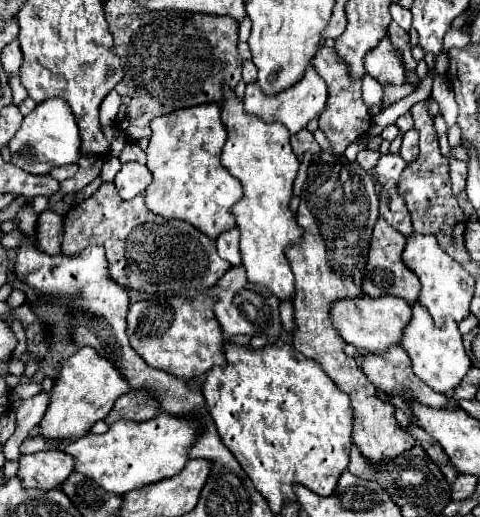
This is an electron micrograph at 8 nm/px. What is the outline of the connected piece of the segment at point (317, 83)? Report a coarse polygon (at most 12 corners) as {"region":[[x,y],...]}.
{"region":[[311,65],[299,83],[267,97],[245,89],[245,113],[305,129],[325,107],[327,85]]}

